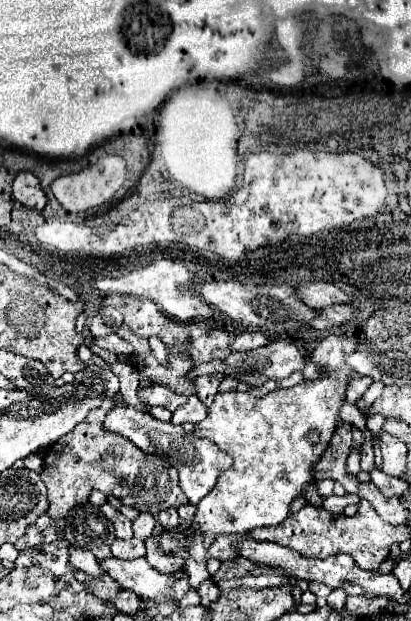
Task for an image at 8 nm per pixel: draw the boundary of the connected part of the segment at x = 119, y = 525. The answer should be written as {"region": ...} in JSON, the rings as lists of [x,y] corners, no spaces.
{"region":[[[110,503],[100,505],[98,511],[100,511],[104,517],[110,519],[110,523],[112,523],[114,529],[116,529],[116,537],[118,537],[118,539],[128,539],[128,537],[132,537],[132,523],[130,523],[130,519],[126,519],[126,517],[124,517],[120,511],[116,511]]]}

